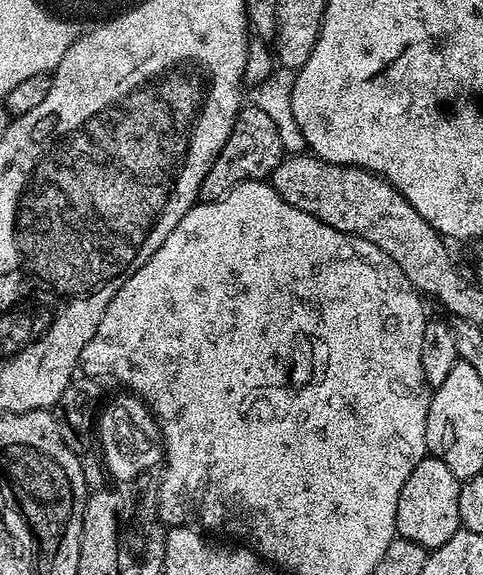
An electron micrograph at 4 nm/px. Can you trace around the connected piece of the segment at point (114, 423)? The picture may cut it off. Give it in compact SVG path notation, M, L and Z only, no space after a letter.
M128 393L105 404L98 419L98 441L107 474L120 483L129 483L157 468L163 460L163 443L156 419L139 398Z

